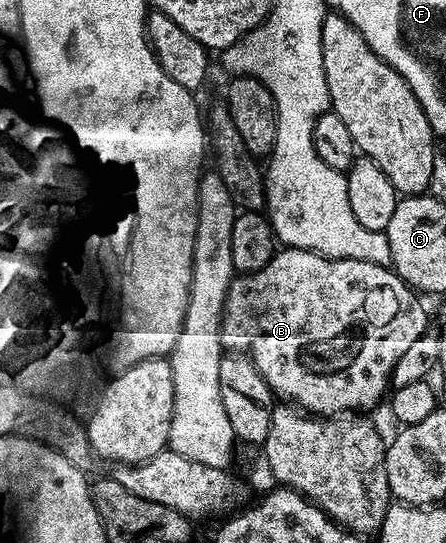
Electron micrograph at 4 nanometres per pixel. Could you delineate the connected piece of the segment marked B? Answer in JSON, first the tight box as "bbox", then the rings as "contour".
{"bbox":[224,246,429,416],"contour":[[[293,246],[280,248],[270,260],[270,264],[266,264],[266,268],[253,274],[240,274],[233,281],[228,290],[228,305],[224,308],[224,345],[229,351],[246,354],[252,359],[258,370],[262,372],[266,384],[270,384],[272,393],[276,395],[277,399],[287,400],[313,416],[343,416],[359,410],[368,412],[371,406],[379,404],[380,397],[384,393],[384,397],[389,393],[392,369],[396,367],[398,360],[402,360],[406,348],[410,348],[410,344],[414,344],[414,340],[418,340],[429,329],[428,314],[419,300],[421,301],[417,291],[407,286],[396,275],[396,271],[388,266],[379,266],[366,260],[327,258],[313,250],[303,250]]]}

